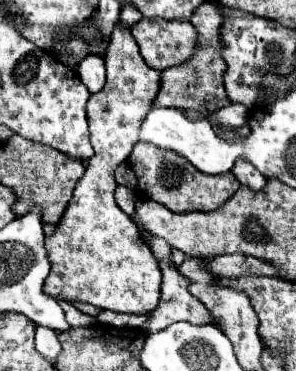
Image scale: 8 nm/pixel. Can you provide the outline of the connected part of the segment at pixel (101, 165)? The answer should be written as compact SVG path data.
M122 25L114 27L104 61L106 61L106 85L88 99L90 143L94 147L94 157L88 161L82 179L76 183L72 201L68 203L62 221L58 221L52 235L46 235L46 249L52 269L44 283L44 293L68 303L82 301L116 313L150 313L156 309L160 299L160 283L162 283L160 265L154 259L150 247L144 243L134 221L114 201L114 189L118 187L114 171L122 161L128 159L136 143L138 127L146 117L146 113L150 111L150 105L160 89L160 71L154 71L146 65L146 61L138 53L134 37Z

